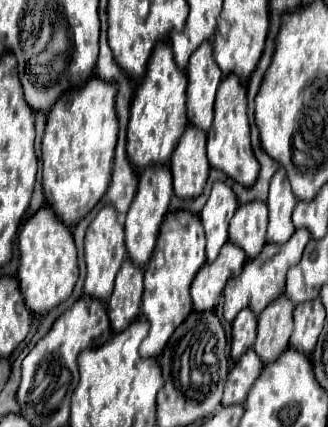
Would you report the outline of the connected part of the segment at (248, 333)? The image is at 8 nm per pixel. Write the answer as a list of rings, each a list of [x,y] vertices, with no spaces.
[[[249,308],[241,310],[233,320],[233,336],[231,336],[231,356],[239,360],[239,356],[253,346],[257,332],[257,314],[249,312]]]

